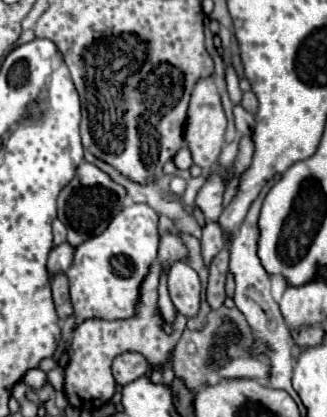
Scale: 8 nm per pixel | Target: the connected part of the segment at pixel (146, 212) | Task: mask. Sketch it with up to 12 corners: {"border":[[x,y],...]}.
{"border":[[129,205],[75,249],[77,323],[133,315],[157,213]]}

